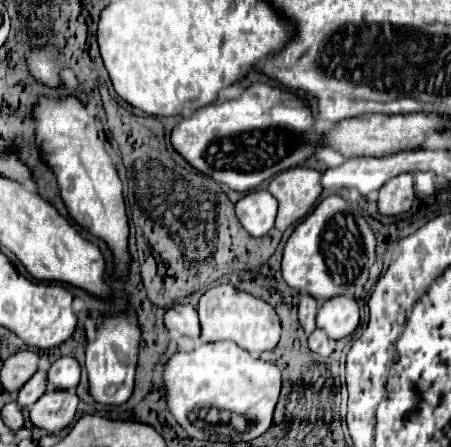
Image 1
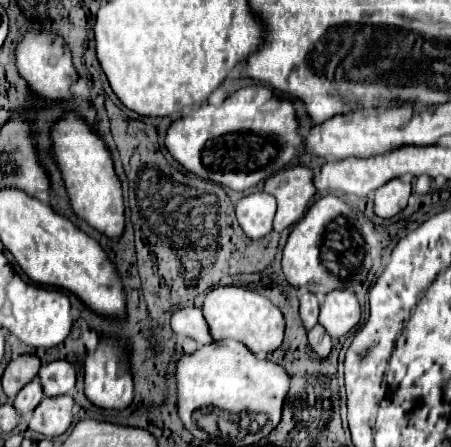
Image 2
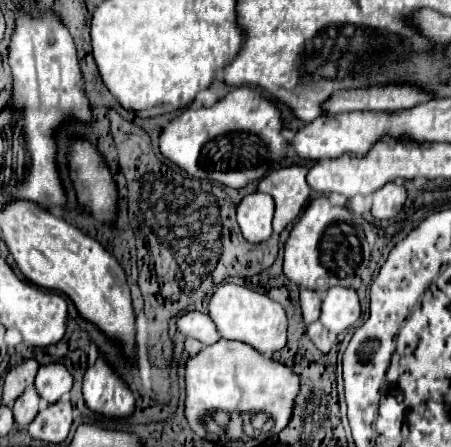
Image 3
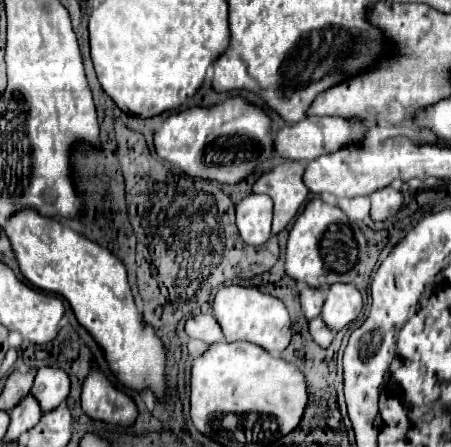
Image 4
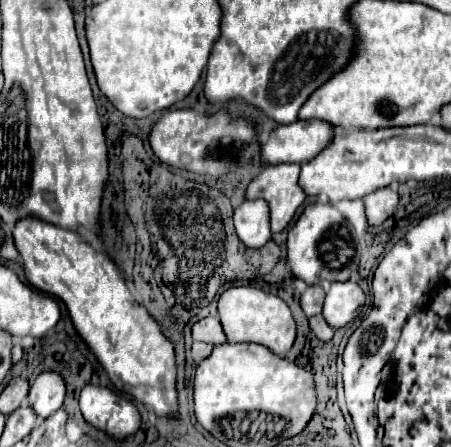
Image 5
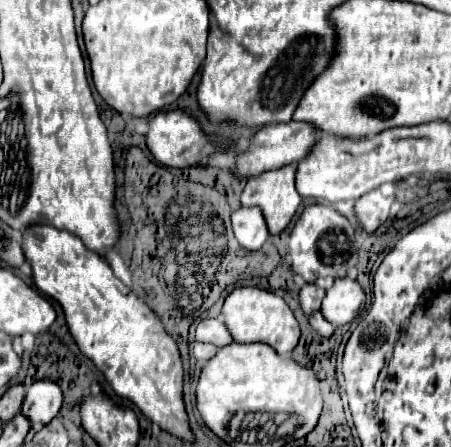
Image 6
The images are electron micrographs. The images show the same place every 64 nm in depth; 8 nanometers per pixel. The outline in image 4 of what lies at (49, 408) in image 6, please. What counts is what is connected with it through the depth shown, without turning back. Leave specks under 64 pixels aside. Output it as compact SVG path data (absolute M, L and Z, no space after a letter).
M40 368L32 386L32 394L42 410L56 408L70 392L70 376L62 368Z

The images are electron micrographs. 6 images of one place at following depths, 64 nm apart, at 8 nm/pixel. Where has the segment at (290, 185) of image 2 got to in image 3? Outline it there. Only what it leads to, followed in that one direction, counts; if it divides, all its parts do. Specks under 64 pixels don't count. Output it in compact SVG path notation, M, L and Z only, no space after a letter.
M288 166L260 180L258 192L270 194L276 202L276 212L274 212L276 234L280 234L290 222L294 222L304 210L312 192L312 188L306 182L306 174L308 174L306 166Z

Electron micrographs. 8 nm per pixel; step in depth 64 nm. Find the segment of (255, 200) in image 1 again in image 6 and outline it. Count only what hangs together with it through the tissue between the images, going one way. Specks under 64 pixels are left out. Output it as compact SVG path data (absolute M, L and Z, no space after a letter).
M258 206L238 208L232 214L232 226L234 226L236 240L246 250L260 250L262 244L266 242L266 238L270 236L270 232L266 228L264 214L262 214L262 210Z

